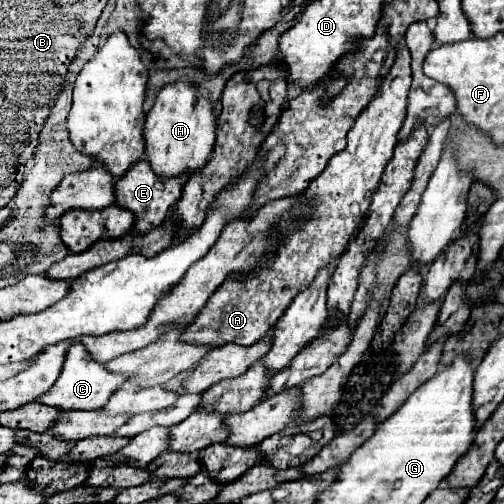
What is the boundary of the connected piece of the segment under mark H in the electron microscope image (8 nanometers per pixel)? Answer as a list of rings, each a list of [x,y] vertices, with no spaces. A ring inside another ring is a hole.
[[[176,82],[160,90],[154,106],[146,114],[144,142],[146,160],[160,178],[176,178],[180,174],[192,174],[200,170],[214,148],[216,142],[216,114],[210,102],[202,96],[196,98],[196,88],[188,82]]]

